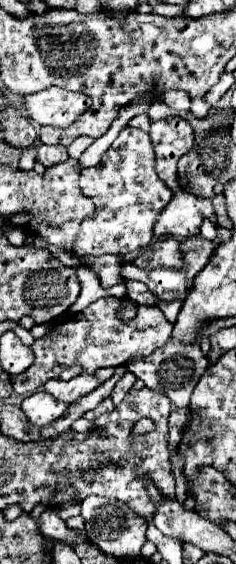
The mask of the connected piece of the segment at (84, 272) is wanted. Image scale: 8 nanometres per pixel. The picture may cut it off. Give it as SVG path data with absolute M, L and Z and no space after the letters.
M30 236L26 240L26 244L34 244L34 246L42 246L42 248L48 248L50 252L54 252L56 258L60 258L66 266L74 266L78 270L78 280L82 284L82 292L78 296L78 302L74 302L74 306L70 306L70 312L72 314L78 314L82 312L88 304L96 302L98 298L102 296L116 296L116 298L126 298L126 286L112 286L110 290L102 288L100 282L98 282L98 276L88 268L88 266L82 266L78 260L70 258L66 254L66 250L60 250L60 248L52 248L52 246L46 246L46 242L40 242L40 238L34 238Z

